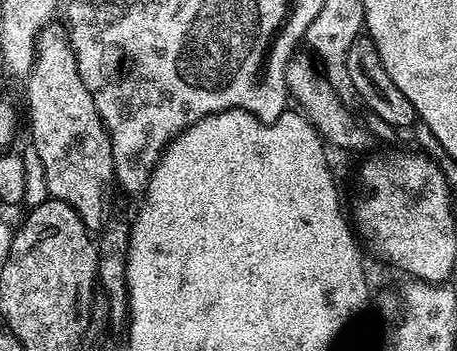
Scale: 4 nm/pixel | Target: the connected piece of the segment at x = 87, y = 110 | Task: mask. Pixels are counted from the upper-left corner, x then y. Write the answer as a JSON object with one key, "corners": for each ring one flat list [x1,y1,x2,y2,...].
{"corners":[[49,23,37,39,37,56,26,80,32,145,37,149,46,173,50,196,65,201,83,219,90,231,99,231,106,224,107,195,105,189,114,184,114,159,111,137,99,115,94,92,81,74,75,50,62,24]]}

